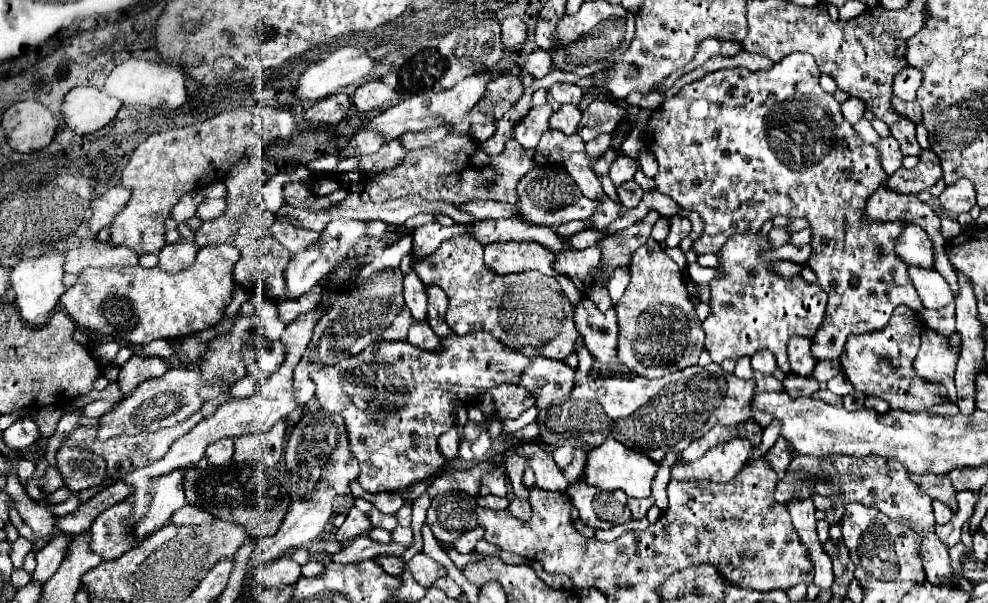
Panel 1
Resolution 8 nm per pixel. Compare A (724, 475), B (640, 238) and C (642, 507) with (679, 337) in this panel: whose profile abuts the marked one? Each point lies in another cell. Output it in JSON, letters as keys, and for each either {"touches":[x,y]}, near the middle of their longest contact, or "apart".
{"A":"apart","B":{"touches":[637,249]},"C":"apart"}

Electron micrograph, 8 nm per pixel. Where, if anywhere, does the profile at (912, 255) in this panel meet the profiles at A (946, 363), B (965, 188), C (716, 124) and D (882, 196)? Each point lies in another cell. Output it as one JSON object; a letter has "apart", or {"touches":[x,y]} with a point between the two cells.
{"A":"apart","B":"apart","C":{"touches":[895,247]},"D":{"touches":[929,239]}}

